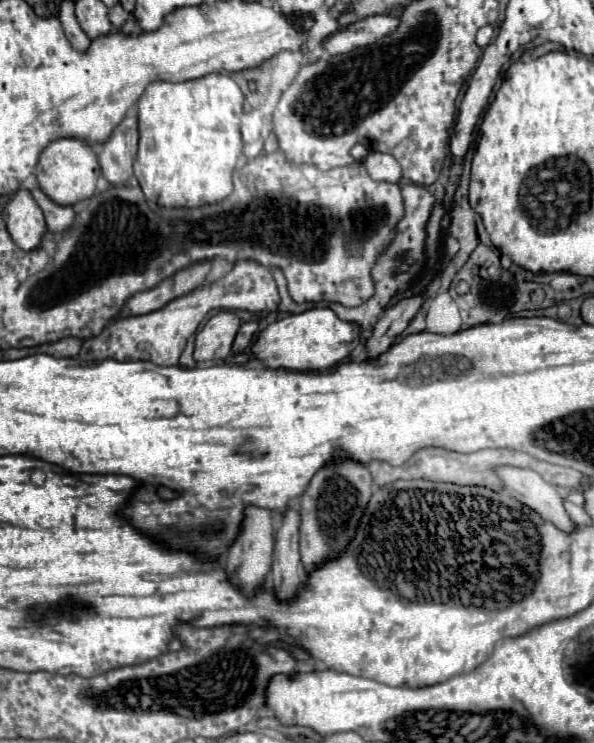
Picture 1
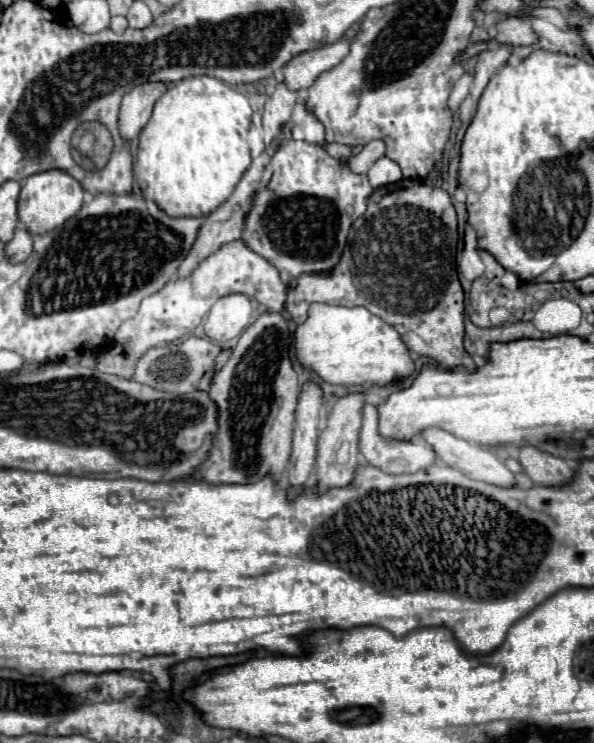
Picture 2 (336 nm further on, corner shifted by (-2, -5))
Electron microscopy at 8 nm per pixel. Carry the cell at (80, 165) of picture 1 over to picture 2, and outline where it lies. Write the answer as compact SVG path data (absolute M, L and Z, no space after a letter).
M49 169L35 173L21 183L21 195L19 195L19 219L27 225L27 229L37 235L51 231L59 225L63 225L67 219L71 219L83 205L85 191L77 179L73 179L67 171L61 169Z

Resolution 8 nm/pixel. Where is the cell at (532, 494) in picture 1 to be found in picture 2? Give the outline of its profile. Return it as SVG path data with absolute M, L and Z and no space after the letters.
M425 429L423 435L421 435L437 453L437 459L443 463L443 465L449 465L457 471L461 471L463 475L467 475L469 479L475 479L475 481L483 481L483 483L491 483L491 485L497 485L497 487L515 487L517 481L515 481L515 475L507 469L507 465L495 457L491 451L475 445L475 443L469 443L465 439L459 439L447 431L441 431L441 429Z

